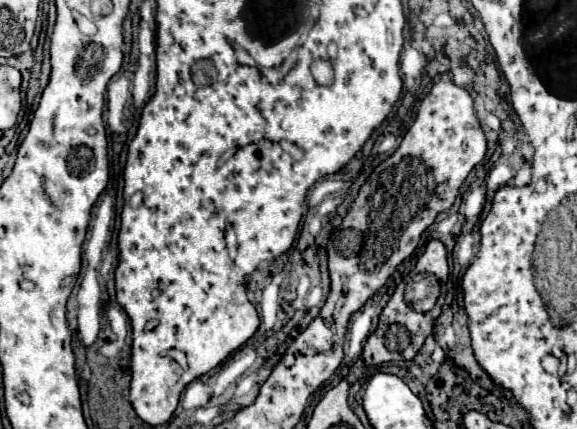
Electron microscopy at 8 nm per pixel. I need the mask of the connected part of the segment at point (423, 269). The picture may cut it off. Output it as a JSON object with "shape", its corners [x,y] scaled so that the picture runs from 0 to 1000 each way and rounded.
{"shape":[[[745,562],[738,571],[735,594],[724,604],[721,618],[728,618],[728,636],[752,636],[761,655],[773,660],[778,650],[778,615],[773,599],[773,576],[763,562]]]}

